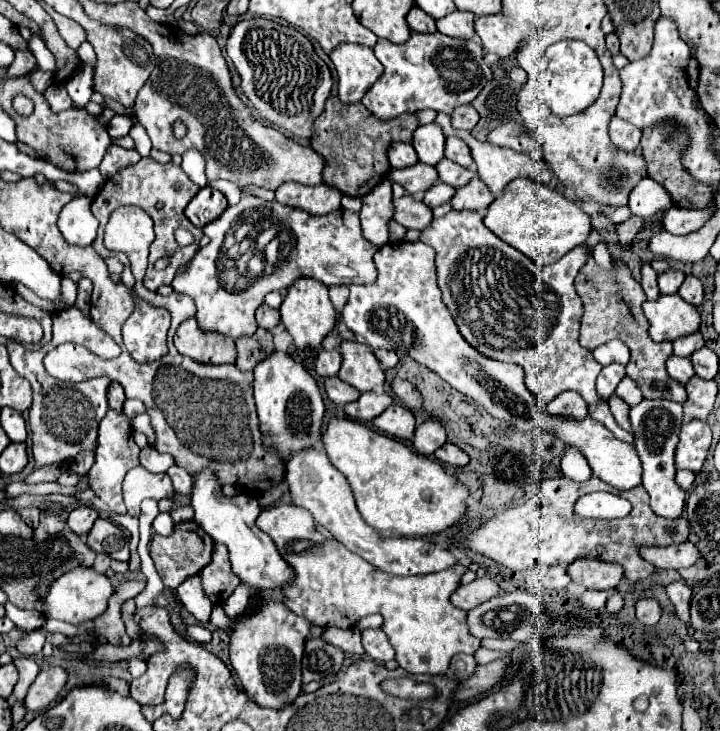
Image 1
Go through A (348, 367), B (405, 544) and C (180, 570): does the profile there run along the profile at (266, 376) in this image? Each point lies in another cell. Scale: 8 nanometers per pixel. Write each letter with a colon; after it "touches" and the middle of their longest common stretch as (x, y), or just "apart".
A: apart
B: touches (297, 450)
C: apart

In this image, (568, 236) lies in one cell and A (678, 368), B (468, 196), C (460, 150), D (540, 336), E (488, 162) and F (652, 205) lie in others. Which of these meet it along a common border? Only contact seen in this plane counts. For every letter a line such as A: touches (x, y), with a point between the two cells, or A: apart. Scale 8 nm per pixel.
A: apart
B: touches (488, 205)
C: apart
D: touches (524, 253)
E: touches (523, 177)
F: apart

